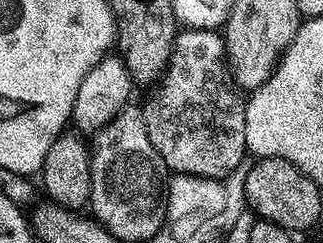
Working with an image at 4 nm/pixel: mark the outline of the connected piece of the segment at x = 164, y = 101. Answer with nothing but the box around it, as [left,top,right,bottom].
[143,28,248,179]

